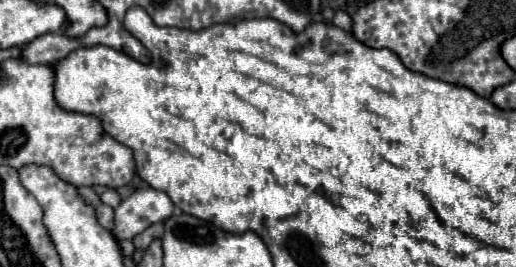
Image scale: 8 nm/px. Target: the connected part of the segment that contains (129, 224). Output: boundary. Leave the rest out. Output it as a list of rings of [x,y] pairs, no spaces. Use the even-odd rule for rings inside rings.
[[[139,188],[115,208],[115,234],[119,240],[133,240],[155,222],[173,214],[173,202],[155,188]]]

